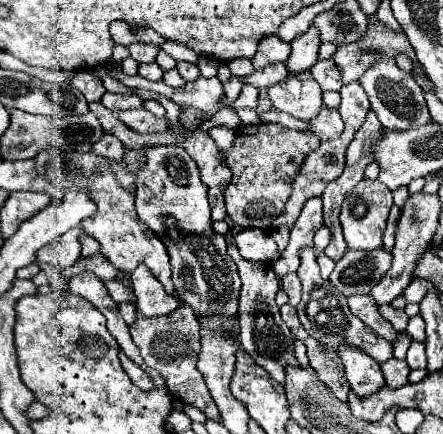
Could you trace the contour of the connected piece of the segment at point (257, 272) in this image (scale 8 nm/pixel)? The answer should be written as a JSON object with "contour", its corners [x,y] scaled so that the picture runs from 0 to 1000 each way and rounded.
{"contour":[[[530,562],[512,567],[517,590],[535,608],[540,641],[544,641],[544,682],[540,682],[540,788],[558,816],[576,825],[576,834],[612,862],[612,871],[630,885],[643,885],[643,848],[648,843],[675,843],[670,825],[661,820],[661,770],[648,756],[648,747],[634,737],[630,710],[621,700],[621,677],[630,668],[625,636],[616,618],[598,604],[562,604],[544,594]]]}

